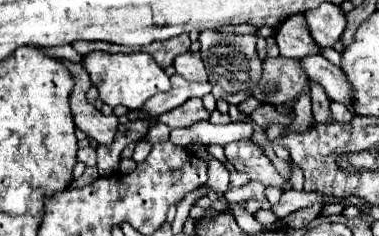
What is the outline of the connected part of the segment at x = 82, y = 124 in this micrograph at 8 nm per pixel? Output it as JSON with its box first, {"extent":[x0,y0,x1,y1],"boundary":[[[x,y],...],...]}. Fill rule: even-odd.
{"extent":[59,59,117,145],"boundary":[[[59,59],[69,73],[73,75],[75,87],[71,91],[69,97],[69,105],[71,105],[71,115],[75,125],[89,137],[93,137],[99,145],[109,145],[115,137],[117,131],[117,117],[115,115],[103,115],[99,109],[95,109],[95,105],[91,105],[85,97],[85,93],[89,91],[91,83],[89,83],[89,75],[83,71],[81,63],[73,63],[67,59]]]}

